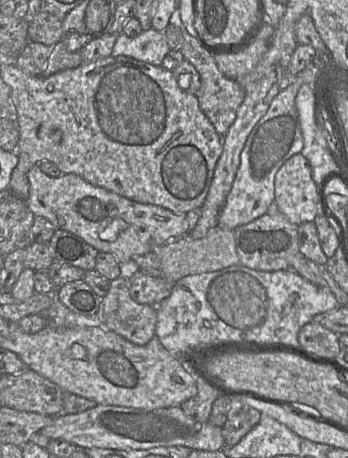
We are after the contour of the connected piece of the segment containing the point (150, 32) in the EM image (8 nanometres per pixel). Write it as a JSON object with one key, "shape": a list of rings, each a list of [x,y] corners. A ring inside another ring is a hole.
{"shape":[[[150,28],[142,31],[135,38],[120,33],[111,55],[127,56],[154,66],[161,66],[164,57],[169,51],[170,48],[164,33]]]}

